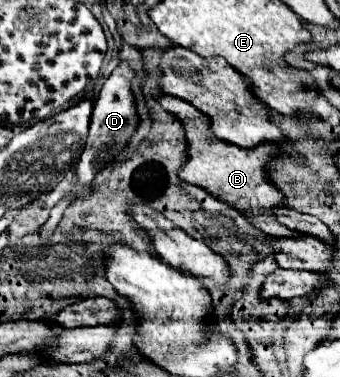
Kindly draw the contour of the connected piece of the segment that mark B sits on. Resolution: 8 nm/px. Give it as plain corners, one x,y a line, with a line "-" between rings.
161,95
161,97
157,97
157,101
167,113
171,113
185,127
185,137
187,137
189,149
187,149
185,165
177,171
181,181
203,187
205,191
215,195
219,201
237,209
241,215
247,217
247,221
253,227
265,231
267,235
297,237
297,231
289,231
287,227
277,223
277,219
273,217
273,207
279,207
285,201
283,193
279,189
275,189
265,177
265,163
271,161
271,157
277,157
273,145
263,143
253,149
231,147
231,143
223,143
223,139
211,135
211,127
207,127
207,119
203,119
203,115
199,115
199,111
195,111
195,107
183,103
183,99
175,99
171,95

